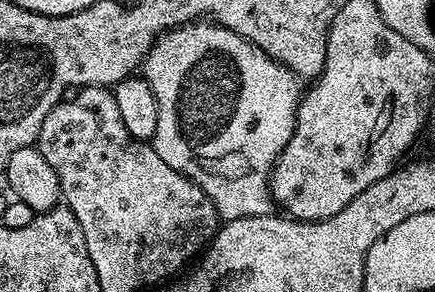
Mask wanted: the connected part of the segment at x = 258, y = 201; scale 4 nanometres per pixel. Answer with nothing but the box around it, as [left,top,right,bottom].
[143,19,299,222]

